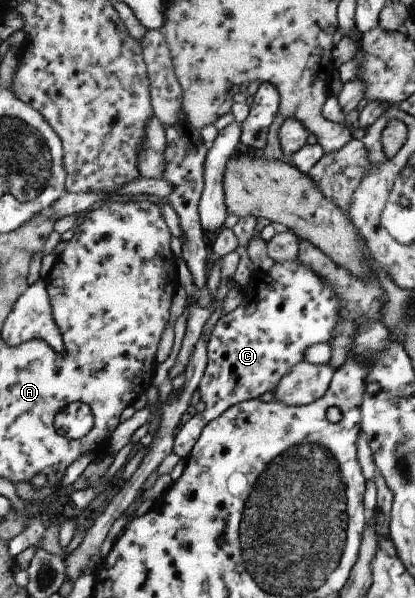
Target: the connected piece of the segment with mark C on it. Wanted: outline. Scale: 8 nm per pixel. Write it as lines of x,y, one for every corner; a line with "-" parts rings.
300,260
276,263
270,271
257,269
251,284
243,289
243,302
233,312
220,318
209,341
209,366
198,390
206,409
201,414
194,414
187,424
181,426
176,436
174,452
185,460
189,458
211,421
223,416
227,410
239,403
259,399
267,392
274,392
285,376
307,358
311,346
317,343
332,344
336,340
336,330
339,329
340,322
344,321
344,306
340,296
328,281

